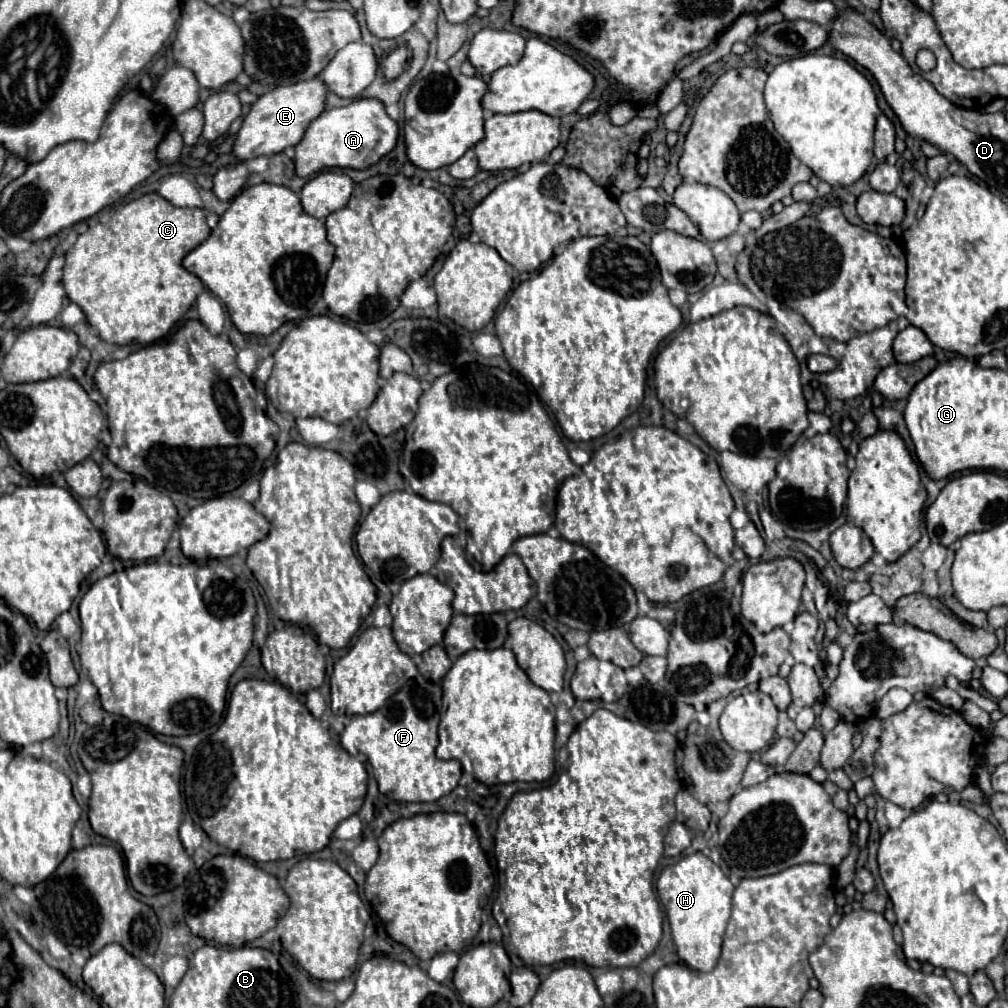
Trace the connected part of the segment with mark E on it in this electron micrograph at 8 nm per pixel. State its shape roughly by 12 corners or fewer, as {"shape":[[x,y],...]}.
{"shape":[[320,79],[264,93],[232,155],[248,161],[302,139],[324,111]]}

